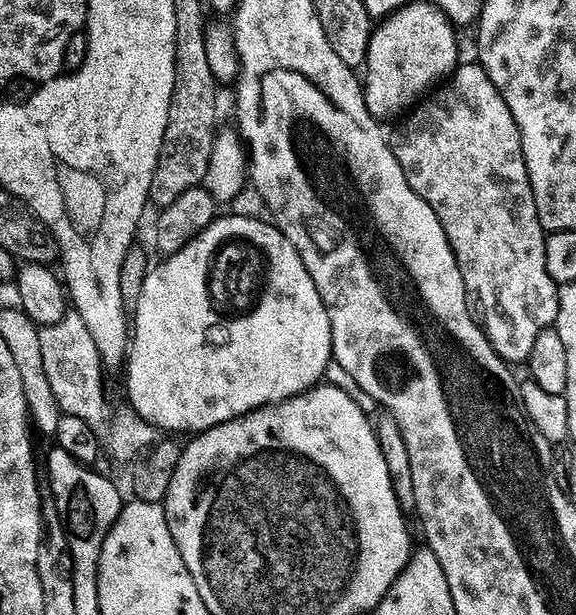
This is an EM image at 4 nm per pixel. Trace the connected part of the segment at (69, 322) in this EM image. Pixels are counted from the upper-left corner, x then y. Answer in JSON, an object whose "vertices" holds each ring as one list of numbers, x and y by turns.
{"vertices":[[68,312,57,324,42,327,39,335,45,376,49,376,49,388,53,388,60,411,69,417,80,417,87,421,95,430,102,449,106,453,108,450,117,461,134,463,142,459,149,448,160,441,160,431,154,426,142,426,140,419,135,416,119,418,115,426,111,423,111,402,107,399,107,386,103,383,104,357,82,316,77,312]]}

